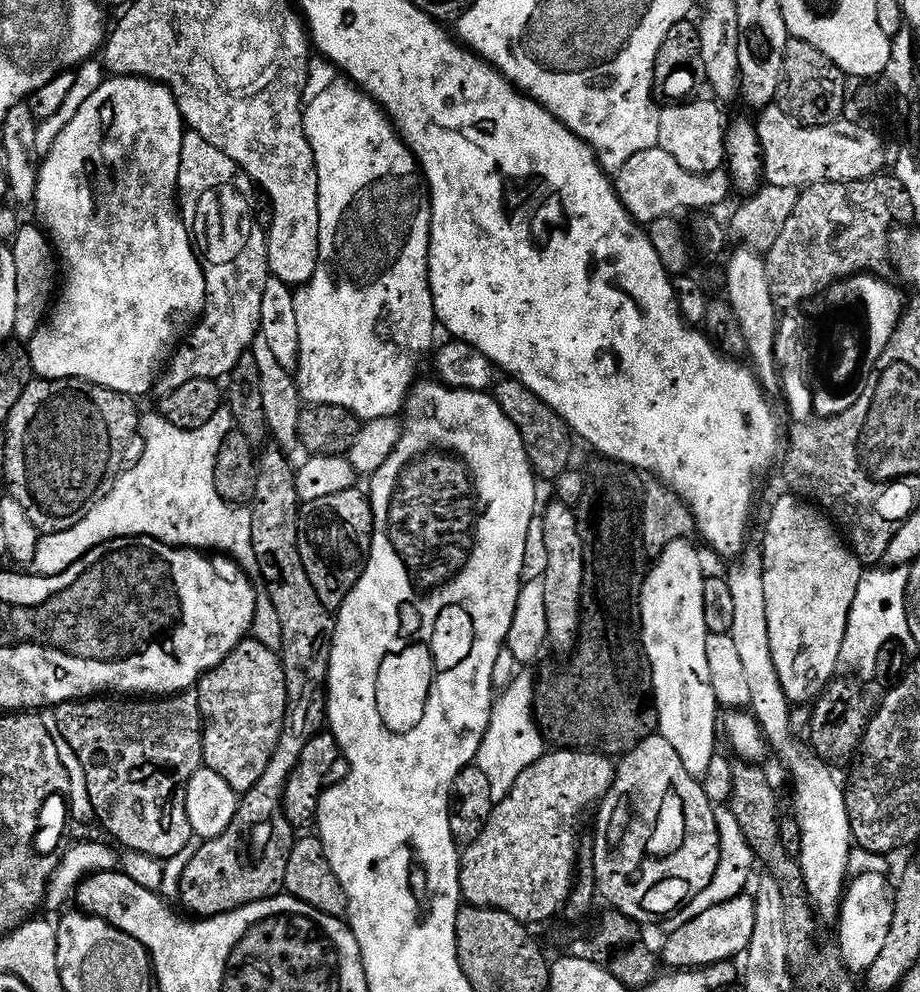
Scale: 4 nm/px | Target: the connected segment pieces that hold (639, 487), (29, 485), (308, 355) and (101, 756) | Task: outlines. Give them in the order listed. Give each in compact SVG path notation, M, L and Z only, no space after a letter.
M592 458L586 467L588 477L588 489L584 495L584 503L578 512L578 534L582 538L582 554L584 555L584 585L580 595L580 631L576 638L576 647L571 653L572 661L564 673L544 672L539 673L536 686L536 723L540 731L544 733L545 741L554 743L564 750L587 750L599 752L609 758L623 758L630 750L634 750L646 738L657 735L660 727L660 719L654 707L654 693L652 691L652 667L648 661L648 653L644 651L644 641L640 635L640 590L644 586L646 575L646 553L644 551L644 535L640 527L644 521L644 494L646 491L646 480L641 473L628 464L620 464L616 460L607 458Z
M33 378L28 384L8 419L6 466L2 476L8 479L7 495L21 503L22 510L30 514L30 522L34 522L40 533L61 532L70 530L70 526L78 526L78 522L110 494L125 467L124 455L140 430L142 412L136 409L136 404L131 396L85 380Z
M339 78L333 84L328 84L316 97L307 101L304 110L304 133L310 142L310 150L314 154L314 162L318 170L318 218L320 219L320 253L318 254L318 266L314 270L314 278L312 283L307 286L300 286L294 292L294 314L298 318L298 340L300 342L300 362L295 369L296 385L300 387L300 398L305 405L329 404L330 406L342 406L346 410L350 410L358 417L361 422L377 420L378 418L386 418L387 416L399 417L404 411L404 406L408 398L408 393L412 391L417 383L416 371L419 370L420 355L423 352L431 353L432 339L436 336L436 328L438 332L438 321L436 318L436 307L434 306L434 298L432 297L432 287L428 281L428 251L430 250L430 230L432 229L432 202L430 193L426 187L426 181L422 175L422 169L417 161L416 156L408 149L408 145L400 138L400 133L392 127L392 121L388 119L383 108L364 91L363 88L356 87L351 80L347 78Z
M189 690L179 694L169 695L167 698L85 698L71 704L57 704L55 731L59 739L73 752L75 763L82 766L86 774L86 790L92 803L95 819L100 819L100 824L120 844L125 844L128 852L141 852L146 856L155 856L161 862L168 862L171 856L176 856L188 843L194 840L190 818L186 814L186 790L190 778L202 767L204 762L204 719L200 713L200 693Z

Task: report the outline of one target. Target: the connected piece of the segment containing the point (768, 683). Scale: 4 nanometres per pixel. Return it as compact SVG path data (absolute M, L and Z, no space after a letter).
M749 547L739 557L736 569L728 576L728 596L732 599L732 628L730 634L734 638L734 646L738 646L738 655L746 669L746 679L750 685L750 711L760 723L760 729L771 747L780 751L788 772L792 775L792 796L796 799L796 812L794 818L802 830L802 850L798 861L802 874L805 876L806 890L808 891L811 904L817 917L821 921L832 920L841 915L842 901L846 891L846 881L849 879L848 858L854 847L852 839L852 823L848 817L846 806L846 788L836 781L837 774L831 767L813 754L811 747L803 746L798 741L792 740L792 711L793 705L789 703L783 692L782 682L779 681L778 670L774 666L774 658L771 656L770 633L766 618L766 597L763 586L764 576L764 553L759 547Z

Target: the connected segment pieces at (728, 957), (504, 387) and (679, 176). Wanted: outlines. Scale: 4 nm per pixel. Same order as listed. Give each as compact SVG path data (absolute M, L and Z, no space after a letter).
M743 894L732 901L714 906L698 918L683 921L679 925L681 928L670 933L664 944L663 963L665 960L672 970L691 970L705 968L714 963L735 961L741 954L746 953L750 946L754 935L755 906L753 897Z
M504 378L502 382L500 380L494 388L494 399L522 434L528 461L539 479L554 482L569 469L572 434L568 425L552 407L538 399L525 384L515 378Z
M657 147L643 150L630 158L620 171L615 173L614 183L616 193L626 206L626 210L636 223L641 226L650 226L658 218L680 214L683 208L704 208L700 210L716 210L720 203L730 193L730 177L727 171L711 172L709 176L699 176L690 170L682 170L666 150Z

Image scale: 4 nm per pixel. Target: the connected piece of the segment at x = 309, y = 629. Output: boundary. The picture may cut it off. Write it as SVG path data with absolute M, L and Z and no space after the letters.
M268 446L259 453L256 469L256 499L252 514L252 545L256 555L256 566L259 575L264 575L268 583L266 595L274 602L274 610L278 610L278 622L282 622L282 659L286 674L286 718L282 738L278 738L278 746L274 746L274 758L270 758L262 778L258 783L243 793L238 810L234 814L234 822L218 838L201 843L200 850L188 865L178 884L178 894L189 915L208 919L232 912L255 901L269 900L283 889L286 878L286 862L290 862L290 850L294 843L292 823L284 818L284 791L290 774L298 766L298 758L302 758L302 750L318 733L325 731L328 718L328 667L332 643L336 633L336 617L326 606L322 606L322 598L318 598L318 590L314 590L312 575L302 562L302 554L298 554L297 519L302 507L300 495L296 492L297 469L279 447Z

